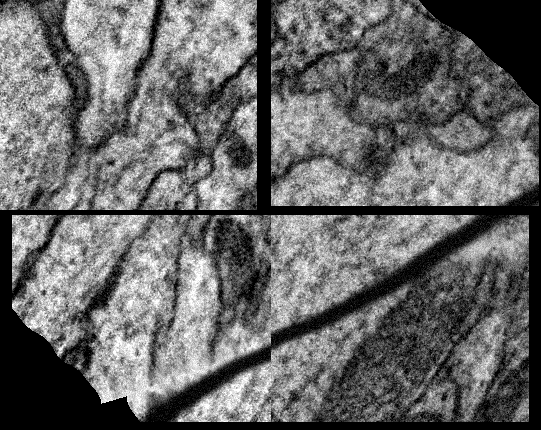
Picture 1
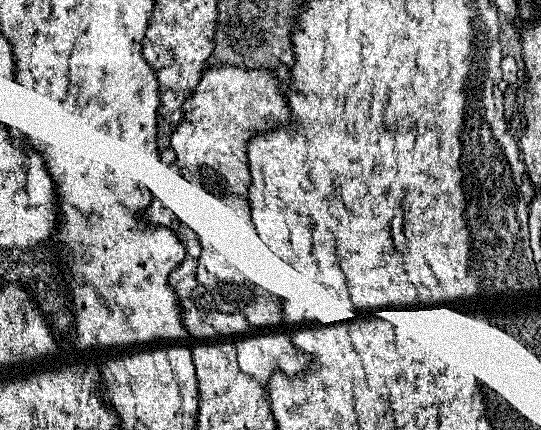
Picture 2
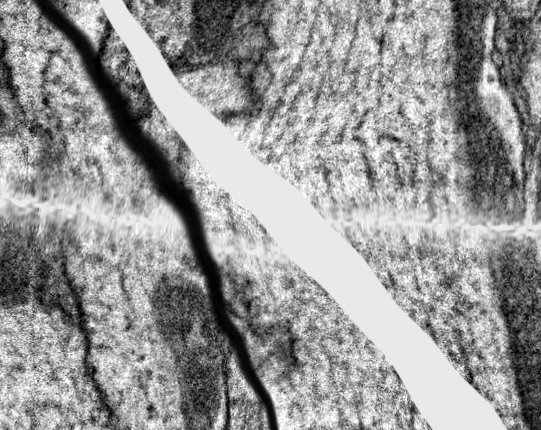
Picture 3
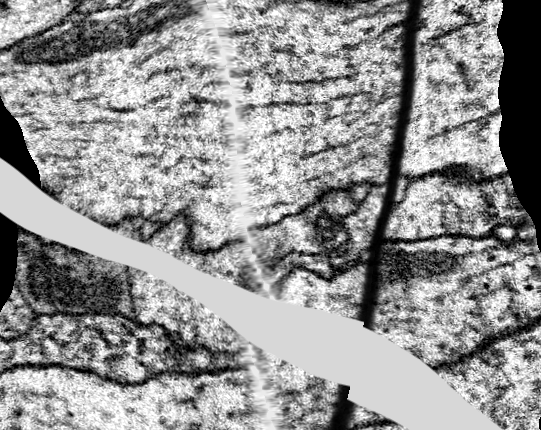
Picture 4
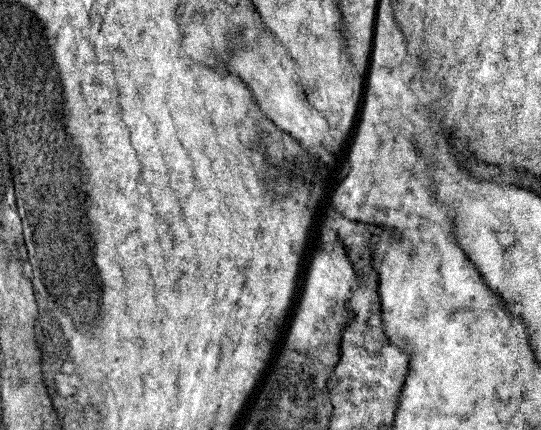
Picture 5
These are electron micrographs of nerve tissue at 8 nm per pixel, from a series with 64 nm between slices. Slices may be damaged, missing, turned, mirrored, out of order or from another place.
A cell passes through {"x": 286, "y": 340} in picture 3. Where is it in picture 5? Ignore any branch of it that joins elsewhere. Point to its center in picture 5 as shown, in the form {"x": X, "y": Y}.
{"x": 267, "y": 69}

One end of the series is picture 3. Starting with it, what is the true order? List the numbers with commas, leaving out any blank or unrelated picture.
3, 4, 2, 5, 1

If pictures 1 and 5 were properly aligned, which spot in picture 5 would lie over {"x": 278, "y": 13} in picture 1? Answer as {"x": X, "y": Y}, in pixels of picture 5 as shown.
{"x": 401, "y": 353}

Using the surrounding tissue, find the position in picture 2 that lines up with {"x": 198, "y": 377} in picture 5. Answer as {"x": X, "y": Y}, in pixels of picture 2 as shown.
{"x": 379, "y": 66}

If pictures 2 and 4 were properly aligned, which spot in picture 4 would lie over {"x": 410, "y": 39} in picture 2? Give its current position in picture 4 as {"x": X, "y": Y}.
{"x": 100, "y": 102}

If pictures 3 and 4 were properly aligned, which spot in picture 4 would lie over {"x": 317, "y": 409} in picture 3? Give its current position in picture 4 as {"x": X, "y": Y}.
{"x": 438, "y": 117}

